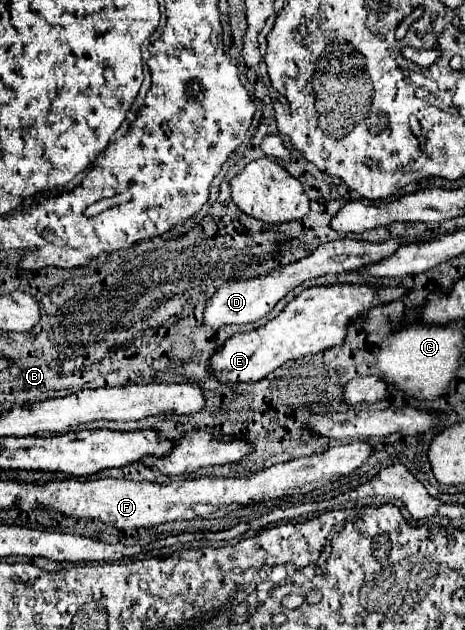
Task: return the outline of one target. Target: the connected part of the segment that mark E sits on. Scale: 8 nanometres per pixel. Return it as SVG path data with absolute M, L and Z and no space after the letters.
M317 286L295 296L273 320L251 332L233 334L225 346L219 346L209 358L209 372L221 384L259 382L287 360L317 354L321 350L343 344L347 322L367 312L375 304L391 302L403 296L405 288L373 288L373 286Z

